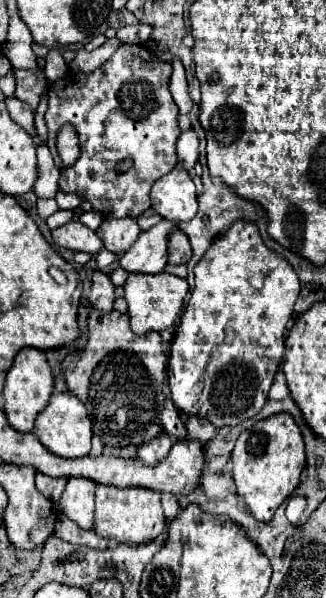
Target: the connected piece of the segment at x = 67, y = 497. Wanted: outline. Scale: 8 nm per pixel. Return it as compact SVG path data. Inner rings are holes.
M68 478L60 498L62 512L84 530L90 530L94 524L94 490L96 484L88 478Z

